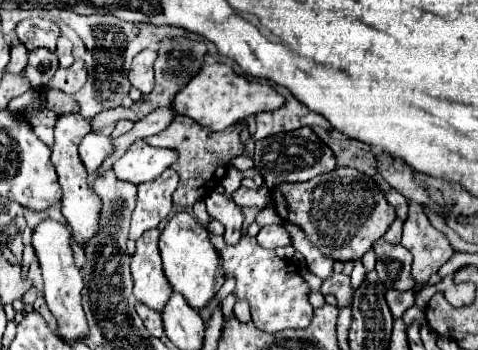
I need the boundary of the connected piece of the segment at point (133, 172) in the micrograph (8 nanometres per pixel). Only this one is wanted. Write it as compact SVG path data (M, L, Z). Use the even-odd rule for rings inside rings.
M143 139L135 141L129 151L113 165L113 171L119 179L131 181L135 185L159 177L165 169L175 163L175 151L167 147L151 147Z

